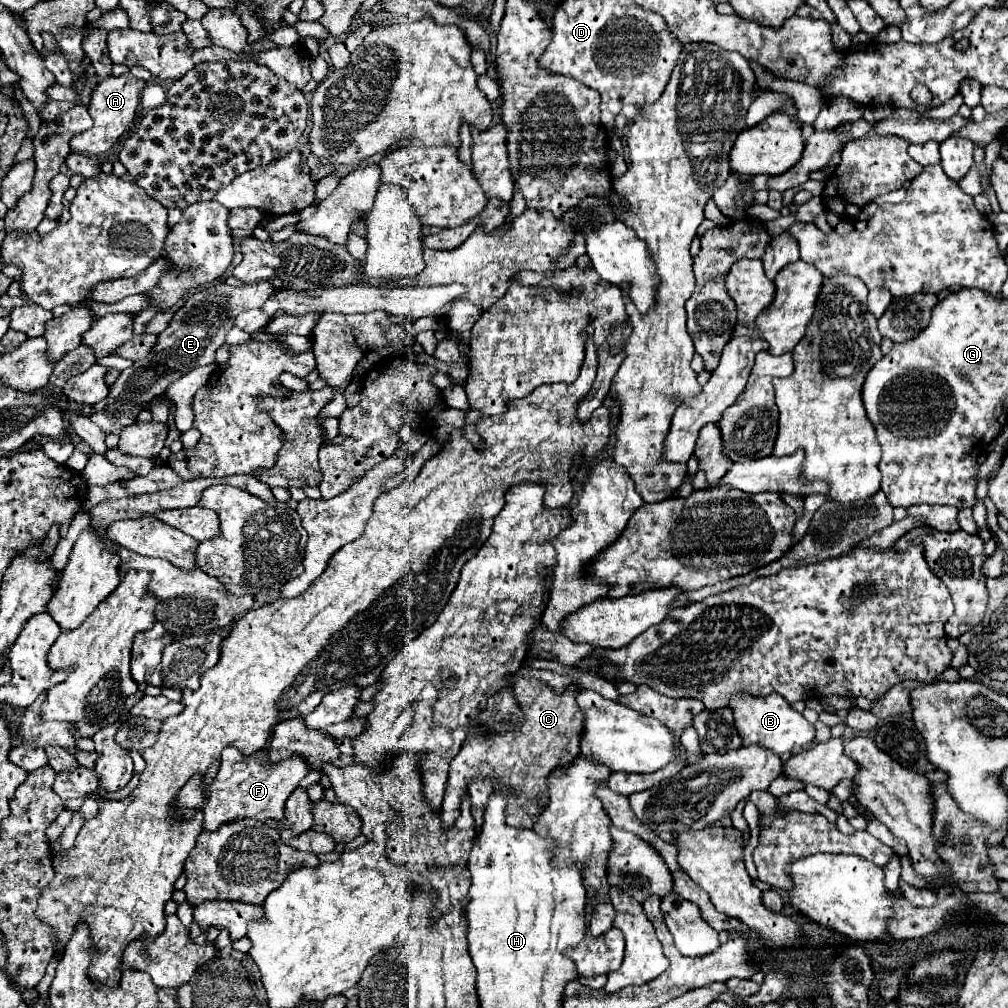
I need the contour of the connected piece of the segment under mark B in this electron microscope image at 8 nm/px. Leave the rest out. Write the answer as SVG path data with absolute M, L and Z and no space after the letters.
M769 694L765 698L755 696L733 696L729 708L735 716L735 726L739 730L739 736L743 738L743 746L763 746L779 756L785 752L795 752L801 748L807 748L815 738L815 726L807 722L803 714L799 714L783 696Z

